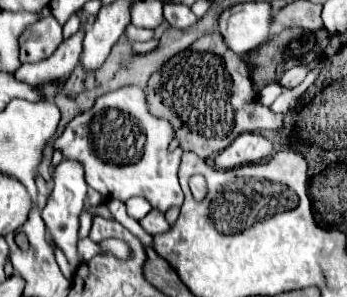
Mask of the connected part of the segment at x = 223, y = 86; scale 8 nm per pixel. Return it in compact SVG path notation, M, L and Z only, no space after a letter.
M218 33L196 39L186 51L176 53L160 71L152 73L146 85L146 101L152 115L166 119L174 127L174 139L178 141L178 147L192 151L202 159L220 153L244 131L278 131L284 119L284 115L274 115L268 107L260 105L258 95L252 89L250 67L224 45Z

